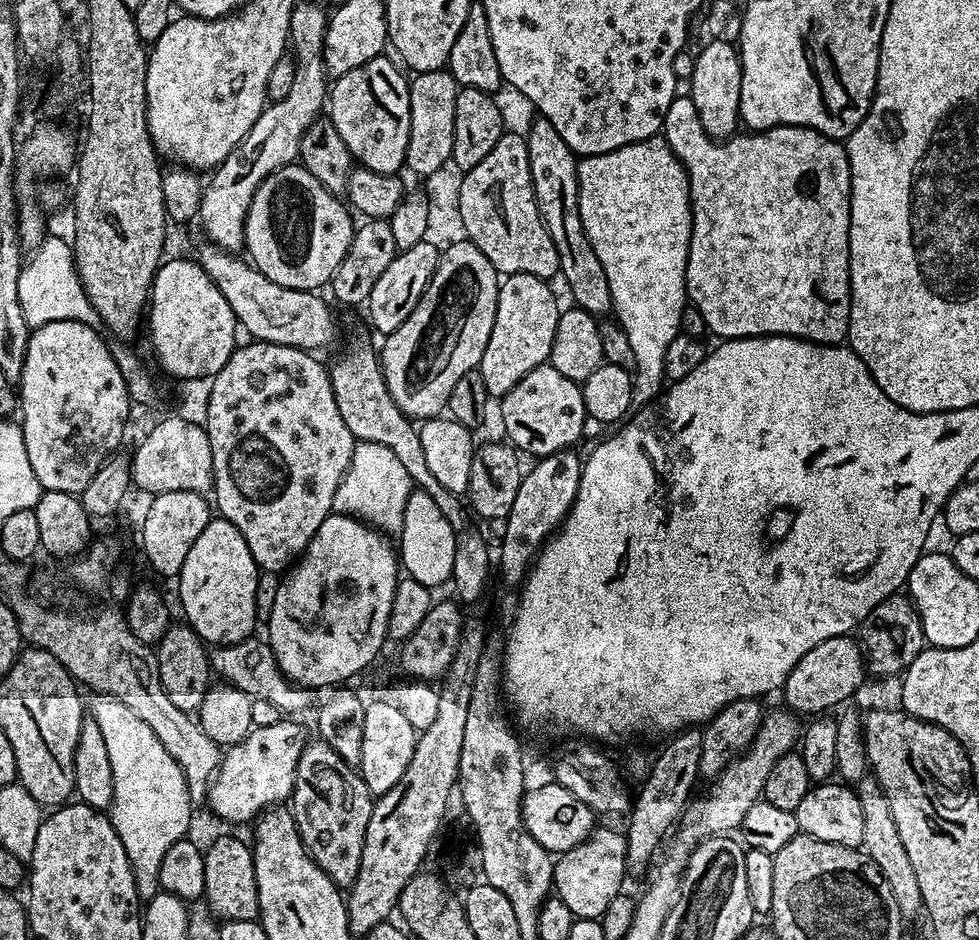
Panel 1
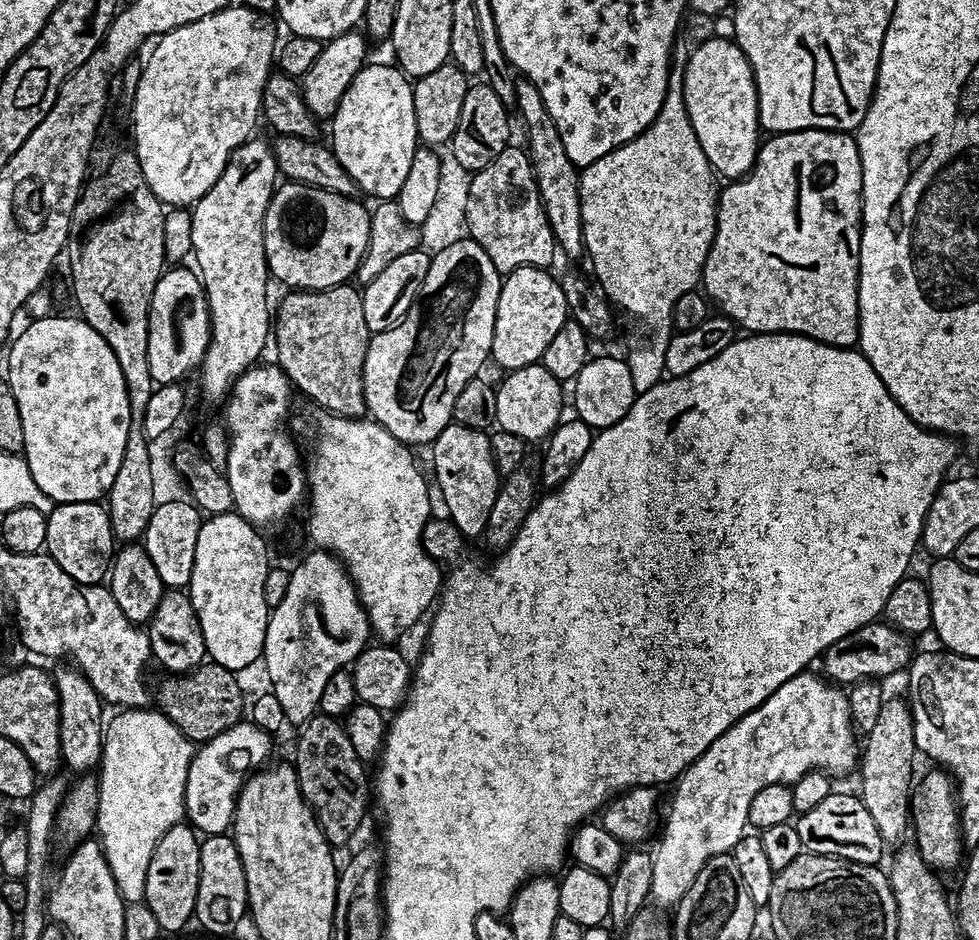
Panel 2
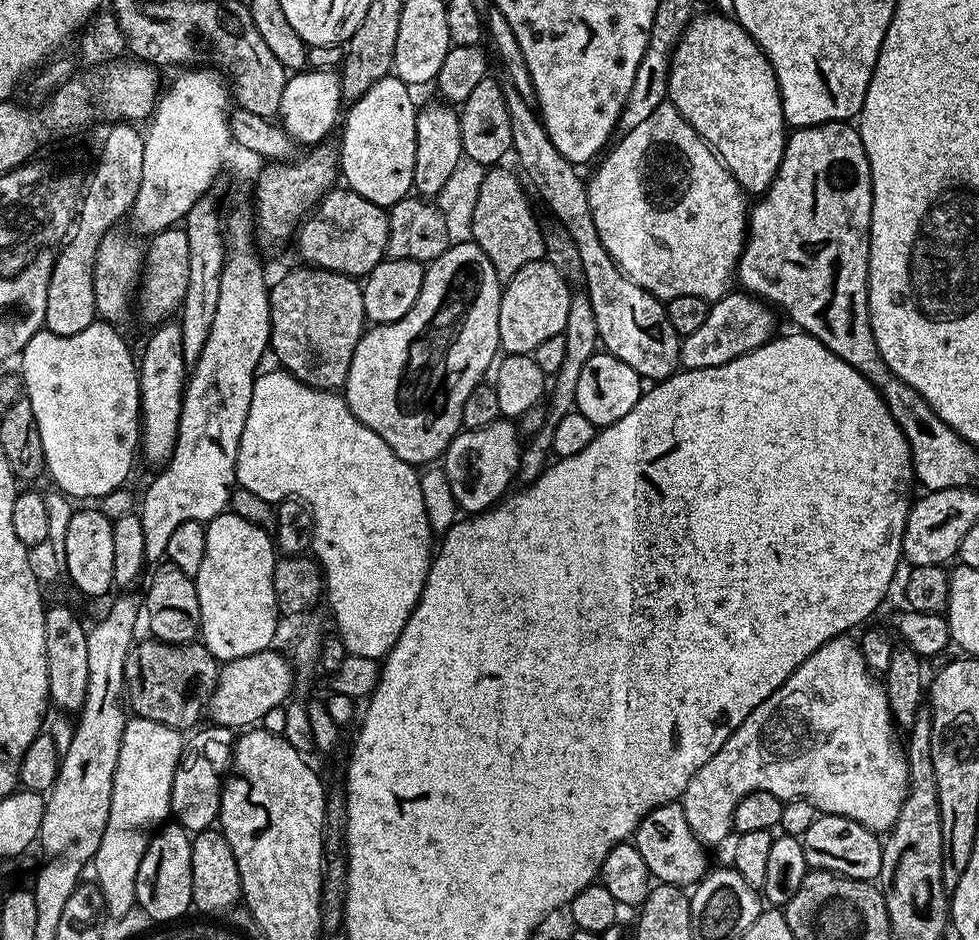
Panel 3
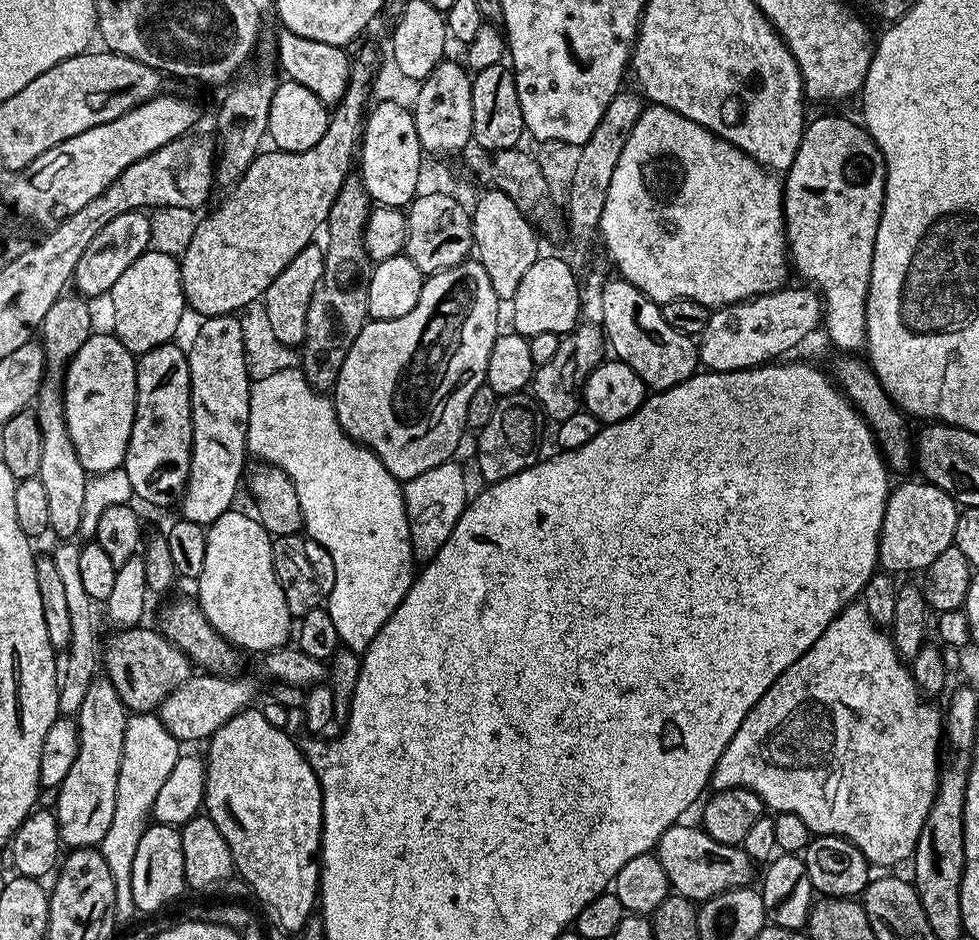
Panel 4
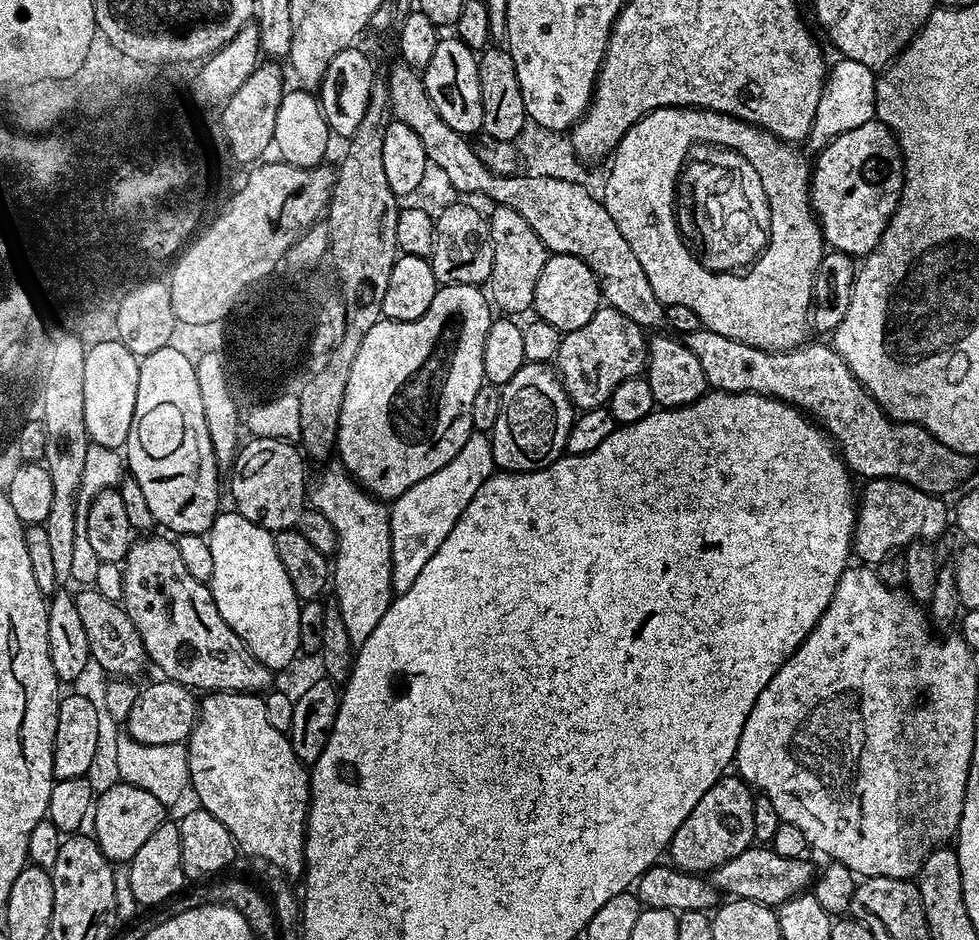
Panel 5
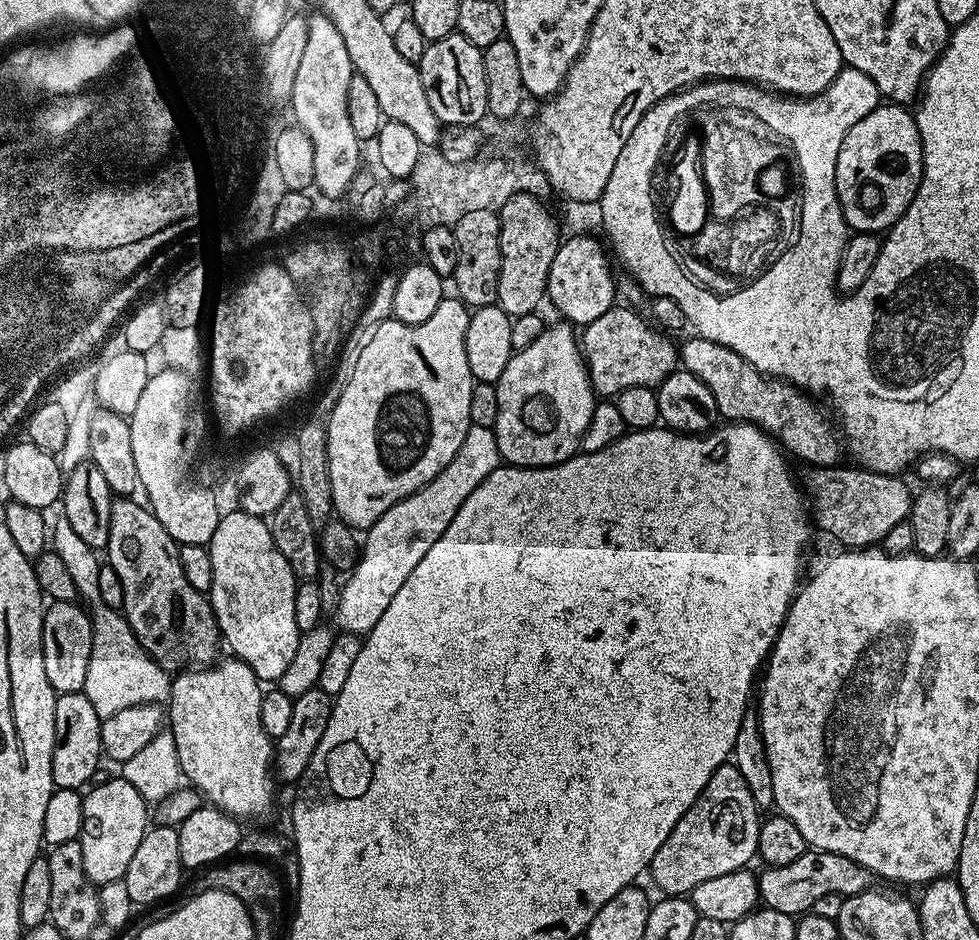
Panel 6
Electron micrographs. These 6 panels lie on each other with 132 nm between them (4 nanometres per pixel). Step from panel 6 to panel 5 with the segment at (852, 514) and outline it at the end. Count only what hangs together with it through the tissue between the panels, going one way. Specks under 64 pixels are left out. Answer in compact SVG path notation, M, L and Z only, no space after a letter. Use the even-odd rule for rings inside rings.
M870 480L863 485L864 497L859 497L858 511L856 514L856 531L852 533L852 551L855 559L861 565L875 566L893 555L897 550L903 550L913 542L936 542L944 532L944 527L949 527L950 512L944 509L945 501L939 496L932 496L928 492L918 490L901 480Z

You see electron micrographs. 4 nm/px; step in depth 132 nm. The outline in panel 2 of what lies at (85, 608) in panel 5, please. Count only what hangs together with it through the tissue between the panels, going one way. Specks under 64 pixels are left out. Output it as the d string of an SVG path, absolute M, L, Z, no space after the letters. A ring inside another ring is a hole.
M205 662L191 672L168 674L163 678L165 680L154 688L155 707L171 724L178 726L178 730L182 730L187 740L203 742L218 738L222 730L230 730L230 726L241 723L243 716L240 715L246 712L246 696L244 700L241 677L237 673L220 664Z

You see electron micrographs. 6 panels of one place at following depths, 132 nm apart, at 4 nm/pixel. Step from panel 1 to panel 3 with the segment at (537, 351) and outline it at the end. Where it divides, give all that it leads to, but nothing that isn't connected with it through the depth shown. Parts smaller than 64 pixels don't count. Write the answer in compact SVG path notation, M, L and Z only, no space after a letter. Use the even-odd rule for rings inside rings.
M535 260L514 278L503 285L500 293L500 309L498 310L498 338L500 348L514 356L530 354L546 338L561 335L566 326L566 314L570 314L570 302L574 292L563 274L554 270L548 260Z

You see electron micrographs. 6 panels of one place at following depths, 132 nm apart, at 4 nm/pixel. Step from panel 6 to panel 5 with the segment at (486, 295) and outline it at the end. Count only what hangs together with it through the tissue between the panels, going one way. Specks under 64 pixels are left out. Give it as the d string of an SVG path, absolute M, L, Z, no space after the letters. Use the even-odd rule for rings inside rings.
M457 202L446 206L435 217L436 233L432 243L430 263L437 285L487 285L494 266L494 250L490 242L488 216L468 204Z

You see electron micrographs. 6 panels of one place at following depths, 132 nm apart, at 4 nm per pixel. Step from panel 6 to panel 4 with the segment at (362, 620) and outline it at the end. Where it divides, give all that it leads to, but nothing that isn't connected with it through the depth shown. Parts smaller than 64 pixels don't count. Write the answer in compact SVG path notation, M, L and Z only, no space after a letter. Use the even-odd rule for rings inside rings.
M450 459L445 464L434 466L434 470L426 470L426 474L418 474L418 478L407 481L403 485L406 514L410 522L410 542L417 561L427 562L442 550L446 538L454 530L458 518L468 507L470 491L468 480L464 477L464 468Z

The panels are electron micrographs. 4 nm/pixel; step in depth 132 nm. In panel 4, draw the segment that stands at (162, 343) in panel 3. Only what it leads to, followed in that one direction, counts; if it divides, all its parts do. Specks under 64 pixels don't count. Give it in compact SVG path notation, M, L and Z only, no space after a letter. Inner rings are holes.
M176 342L158 346L143 353L136 366L136 413L134 426L128 443L128 453L122 467L130 476L130 485L135 499L148 504L168 504L183 493L188 481L190 458L192 457L192 387L188 369L188 353Z

